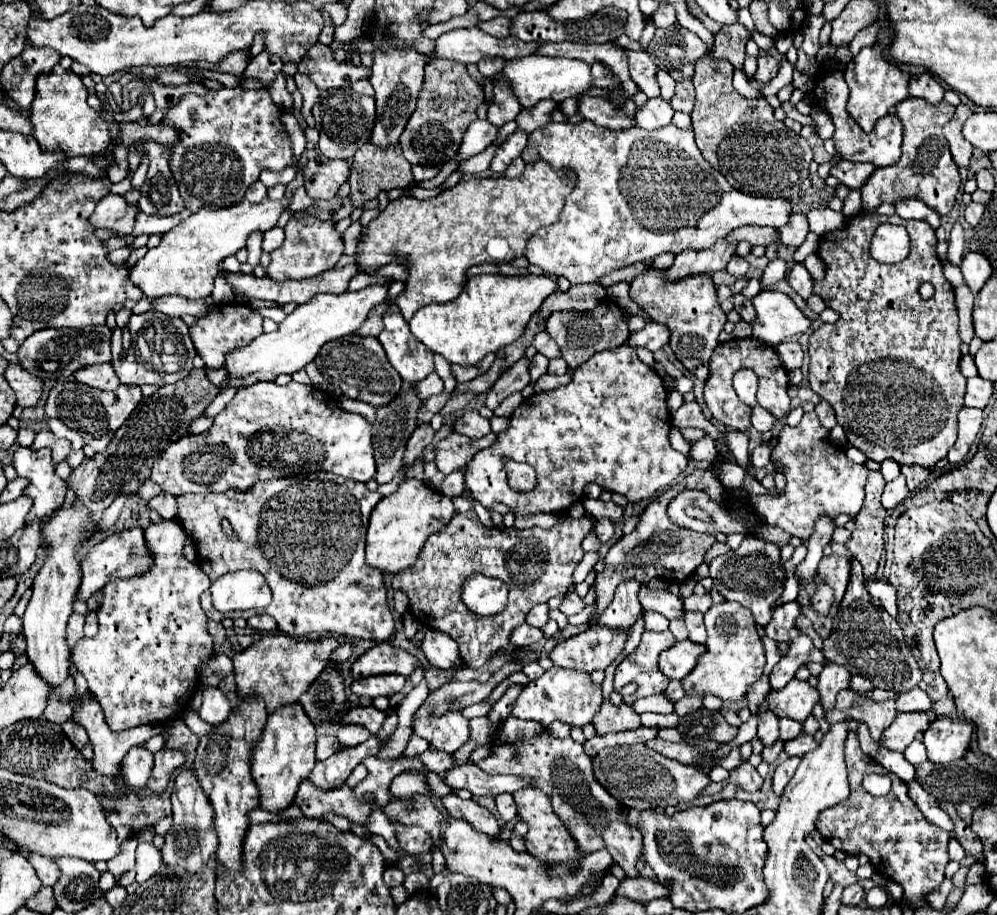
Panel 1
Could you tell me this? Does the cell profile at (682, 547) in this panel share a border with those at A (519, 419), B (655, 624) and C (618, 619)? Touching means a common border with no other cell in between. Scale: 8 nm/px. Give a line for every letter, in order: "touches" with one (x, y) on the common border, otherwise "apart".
A: touches (667, 487)
B: apart
C: touches (614, 593)

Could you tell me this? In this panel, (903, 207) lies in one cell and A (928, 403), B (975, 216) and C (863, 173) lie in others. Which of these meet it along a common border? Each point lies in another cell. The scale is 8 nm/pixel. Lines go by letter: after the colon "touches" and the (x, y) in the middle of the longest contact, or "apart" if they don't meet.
A: touches (916, 219)
B: apart
C: apart

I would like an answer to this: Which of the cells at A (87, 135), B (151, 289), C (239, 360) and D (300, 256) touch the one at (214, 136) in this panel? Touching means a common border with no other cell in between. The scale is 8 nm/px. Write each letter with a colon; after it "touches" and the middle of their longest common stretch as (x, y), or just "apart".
A: apart
B: touches (217, 209)
C: apart
D: apart

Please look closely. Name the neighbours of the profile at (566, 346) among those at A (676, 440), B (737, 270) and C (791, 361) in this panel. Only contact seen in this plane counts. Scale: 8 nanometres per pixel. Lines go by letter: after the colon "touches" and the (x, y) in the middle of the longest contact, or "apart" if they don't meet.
A: apart
B: apart
C: apart

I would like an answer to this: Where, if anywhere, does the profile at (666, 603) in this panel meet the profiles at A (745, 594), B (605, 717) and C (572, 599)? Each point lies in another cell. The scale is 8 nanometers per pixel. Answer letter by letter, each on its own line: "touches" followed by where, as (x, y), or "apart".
A: apart
B: apart
C: apart

